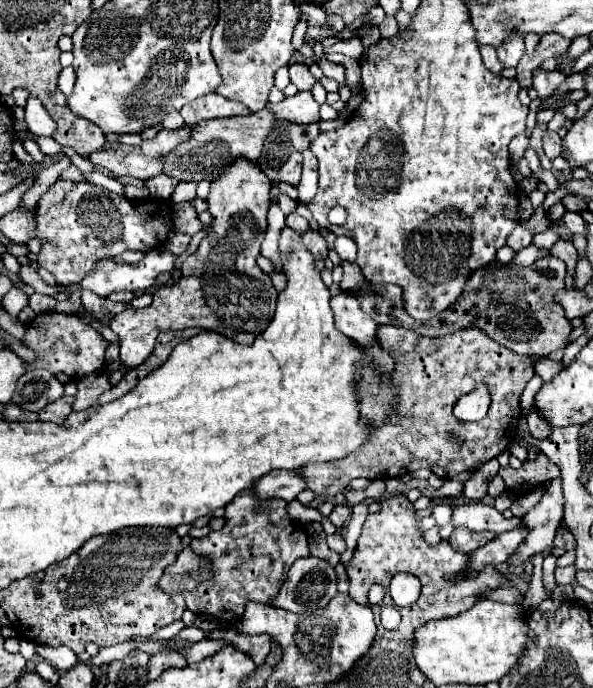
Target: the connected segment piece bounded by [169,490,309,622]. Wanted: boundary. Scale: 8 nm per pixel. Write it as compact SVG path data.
M253 490L235 496L231 504L225 506L225 526L219 532L209 532L205 538L193 538L189 544L191 550L209 562L211 578L199 584L189 574L171 576L169 592L181 594L187 608L195 614L211 614L217 622L239 620L249 600L269 602L269 598L277 594L277 588L281 588L291 564L301 556L309 556L307 530L293 522L285 508L285 500L257 500Z

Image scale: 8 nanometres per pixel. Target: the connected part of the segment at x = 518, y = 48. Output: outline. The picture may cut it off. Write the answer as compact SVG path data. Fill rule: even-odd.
M509 32L509 36L503 40L503 44L497 48L499 60L503 62L505 68L509 66L517 66L517 62L521 60L521 56L525 54L525 46L523 46L523 38L521 34L517 36L517 32Z

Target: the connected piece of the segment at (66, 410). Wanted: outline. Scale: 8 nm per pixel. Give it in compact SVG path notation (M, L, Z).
M61 396L61 400L47 404L41 412L39 412L39 420L43 422L55 422L55 424L63 424L63 420L71 414L71 404L73 404L73 396Z

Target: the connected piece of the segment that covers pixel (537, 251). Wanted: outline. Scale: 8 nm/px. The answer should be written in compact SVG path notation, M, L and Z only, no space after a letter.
M531 244L531 246L527 246L527 248L523 248L523 250L519 250L515 254L513 264L515 266L529 266L529 264L533 264L535 260L539 260L539 258L543 258L547 254L549 254L549 250L541 250L541 248L537 248L537 246Z

